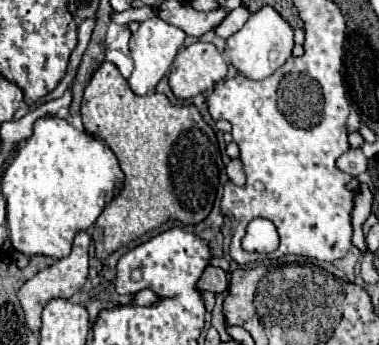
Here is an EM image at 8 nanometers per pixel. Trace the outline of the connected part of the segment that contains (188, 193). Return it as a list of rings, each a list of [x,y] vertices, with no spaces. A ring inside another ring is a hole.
[[[102,63],[98,71],[92,75],[84,99],[82,99],[82,123],[88,133],[96,133],[100,139],[106,141],[106,145],[114,151],[114,155],[120,161],[120,169],[124,171],[124,187],[118,193],[118,197],[112,199],[112,203],[102,211],[102,215],[94,223],[94,245],[96,245],[96,257],[104,259],[122,245],[130,243],[132,239],[138,239],[140,235],[148,233],[150,229],[160,227],[168,219],[196,225],[202,219],[208,217],[212,211],[212,203],[216,197],[216,187],[220,183],[220,149],[212,141],[216,139],[216,133],[210,125],[202,121],[200,111],[194,105],[182,105],[176,107],[168,101],[164,93],[152,93],[152,95],[136,95],[128,87],[126,79],[120,75],[116,65]]]

